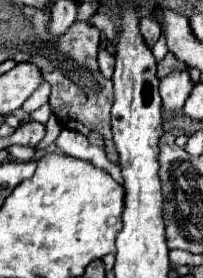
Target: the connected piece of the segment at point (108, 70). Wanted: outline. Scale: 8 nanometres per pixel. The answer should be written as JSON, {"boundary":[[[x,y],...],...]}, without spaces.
{"boundary":[[[99,50],[99,70],[105,78],[113,76],[113,68],[115,68],[115,56],[107,50]]]}

